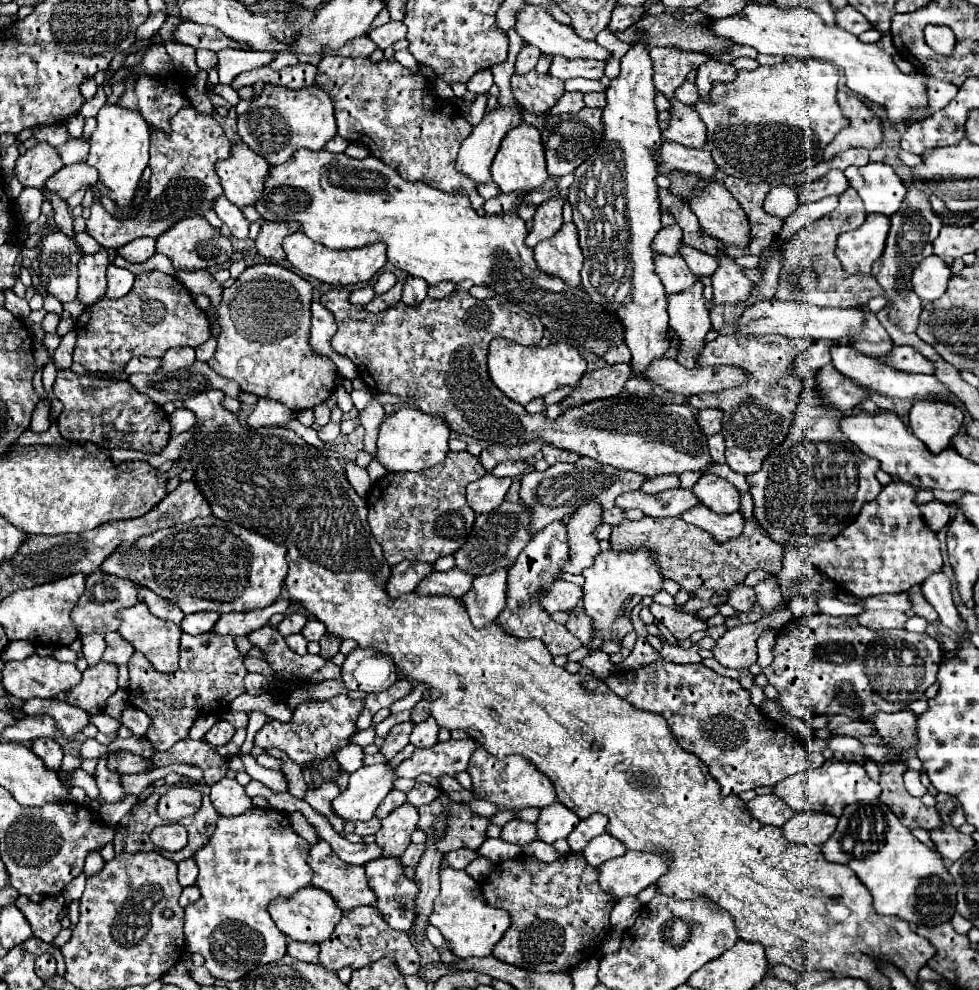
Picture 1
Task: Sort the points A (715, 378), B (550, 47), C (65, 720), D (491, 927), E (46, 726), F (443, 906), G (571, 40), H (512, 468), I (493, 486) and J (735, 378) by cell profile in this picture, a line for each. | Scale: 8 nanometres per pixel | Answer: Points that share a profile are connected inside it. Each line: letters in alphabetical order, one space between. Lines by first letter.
A J
B G
C
D F
E
H
I

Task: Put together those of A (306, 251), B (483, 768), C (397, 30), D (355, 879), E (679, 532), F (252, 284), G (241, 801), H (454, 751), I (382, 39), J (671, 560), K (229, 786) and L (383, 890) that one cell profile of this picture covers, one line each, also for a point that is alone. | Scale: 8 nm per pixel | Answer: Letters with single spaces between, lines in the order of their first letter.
A
B
C I
D
E J
F
G K
H
L

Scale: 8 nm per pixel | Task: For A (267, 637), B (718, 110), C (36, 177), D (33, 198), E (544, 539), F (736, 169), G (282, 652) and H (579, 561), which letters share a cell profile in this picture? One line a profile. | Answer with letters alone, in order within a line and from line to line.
A G
B F
C
D
E
H

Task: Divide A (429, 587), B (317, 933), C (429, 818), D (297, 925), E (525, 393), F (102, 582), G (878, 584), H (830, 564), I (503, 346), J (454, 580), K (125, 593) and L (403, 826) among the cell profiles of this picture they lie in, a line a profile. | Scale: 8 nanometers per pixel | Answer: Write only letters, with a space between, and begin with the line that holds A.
A J
B D
C
E I
F K
G H
L

